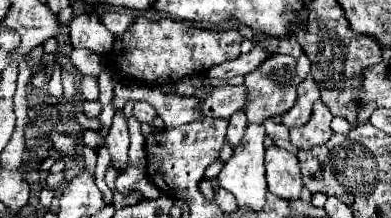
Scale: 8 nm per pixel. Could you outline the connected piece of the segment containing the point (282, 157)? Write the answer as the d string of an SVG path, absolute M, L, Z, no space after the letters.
M271 145L265 149L265 167L267 187L273 195L281 199L299 199L303 183L299 173L299 161L293 153Z

